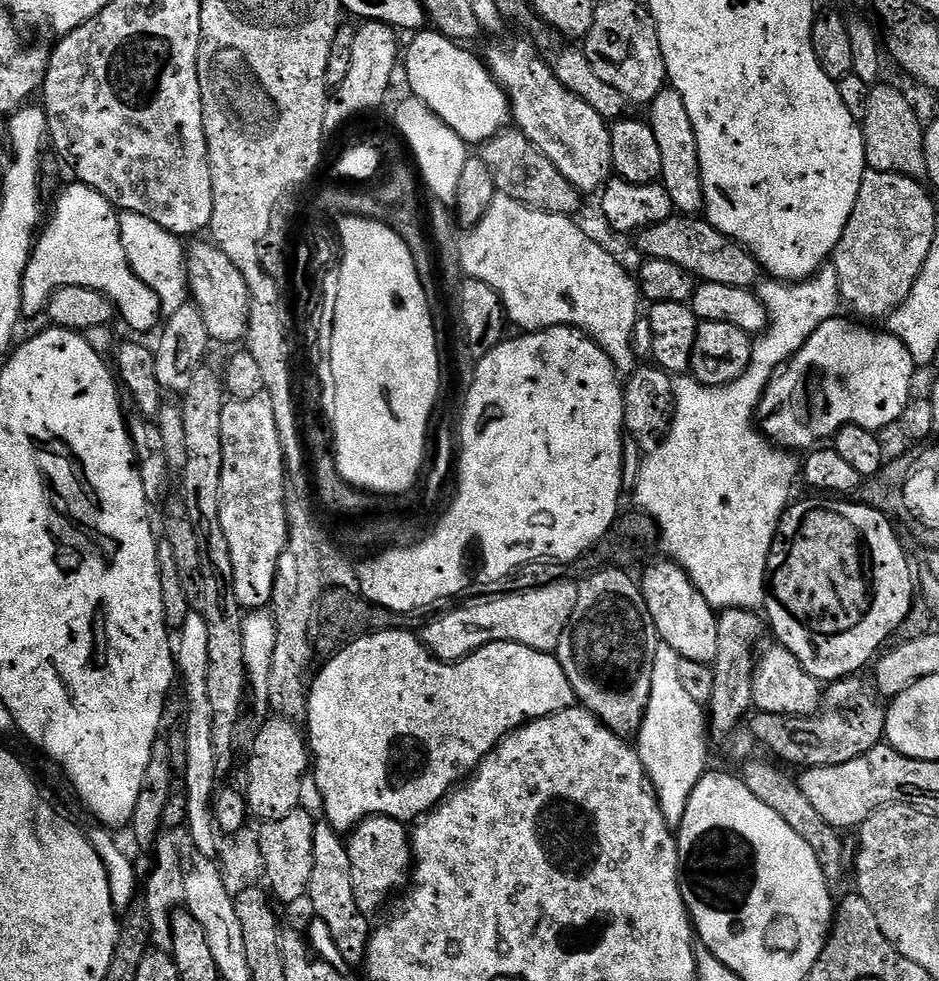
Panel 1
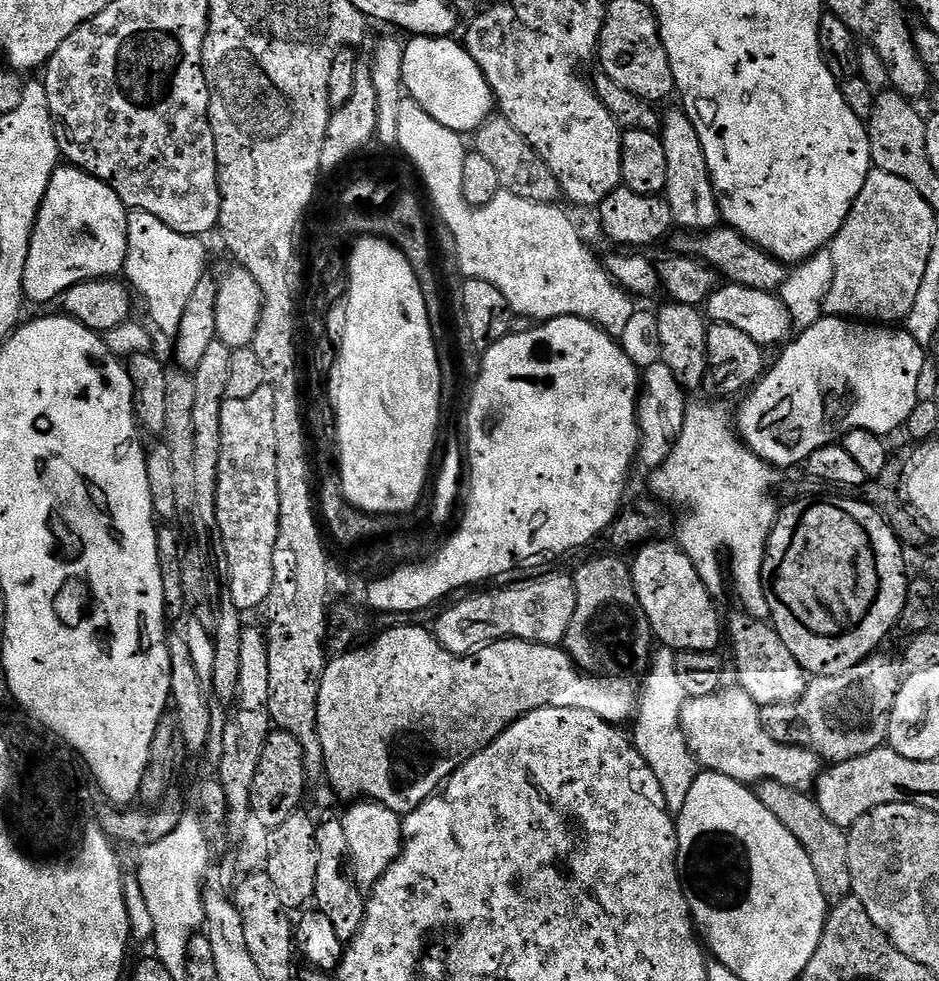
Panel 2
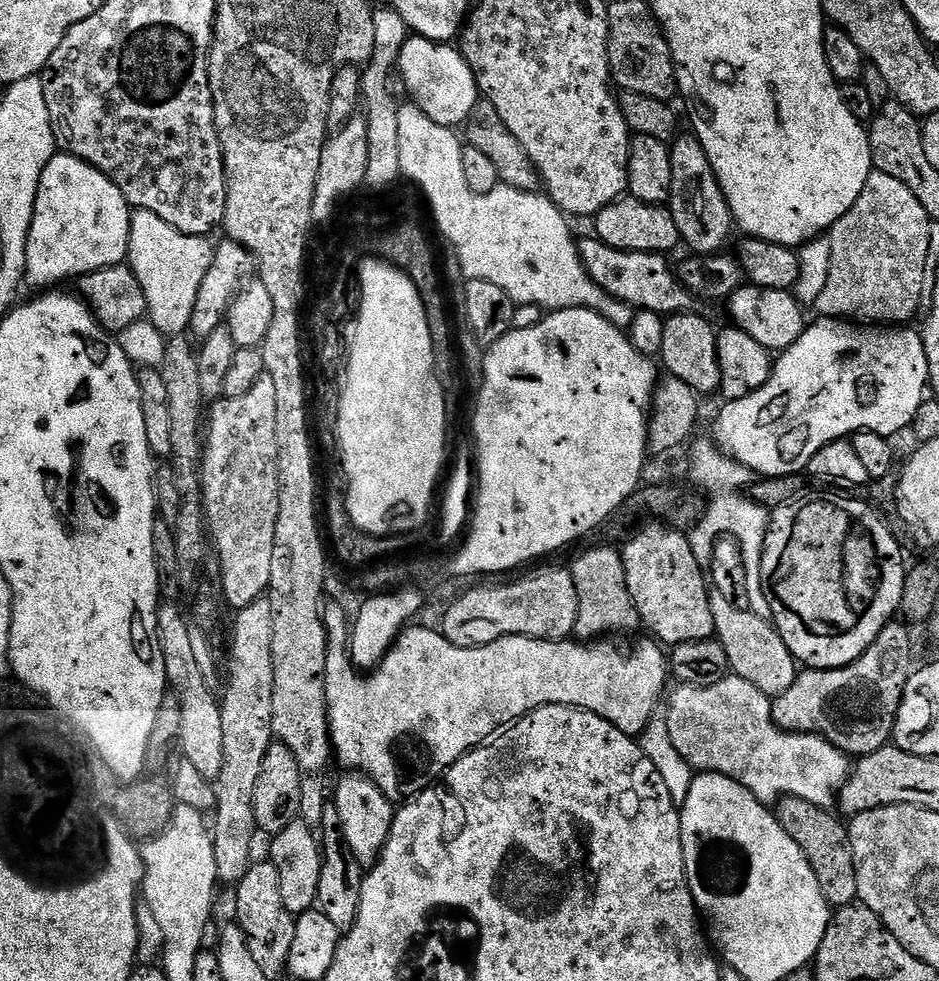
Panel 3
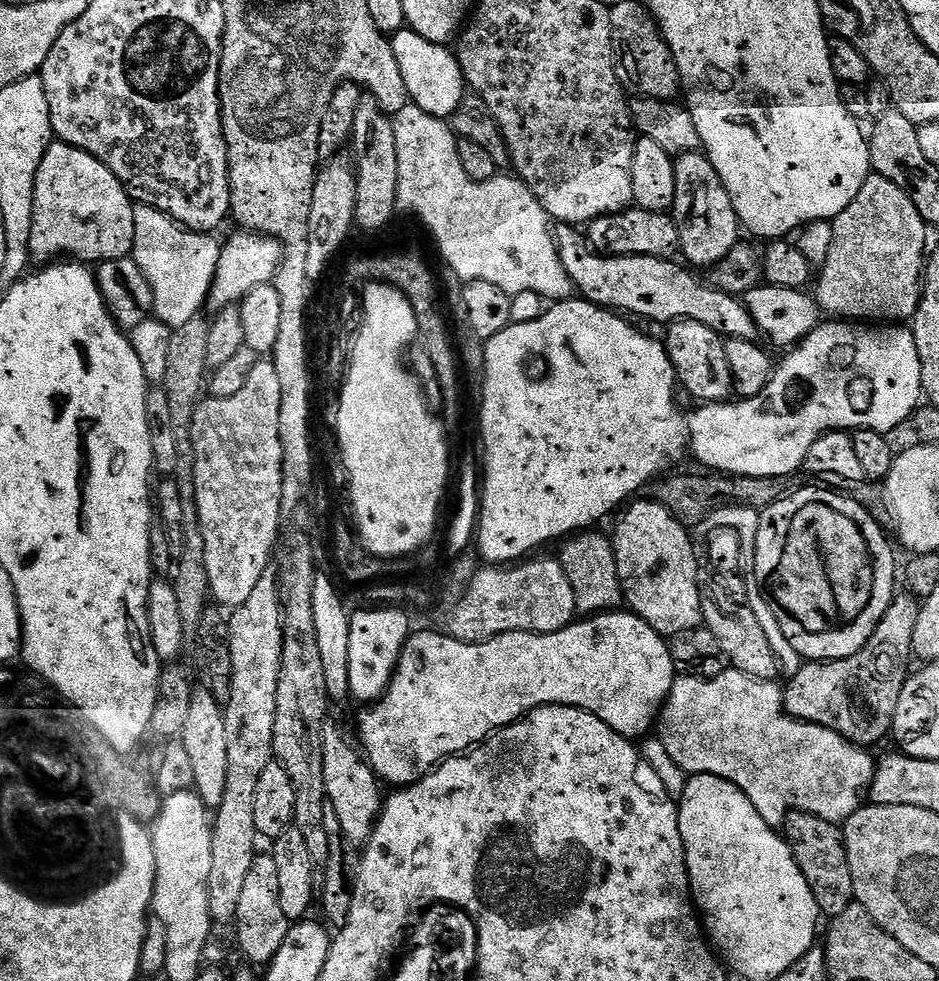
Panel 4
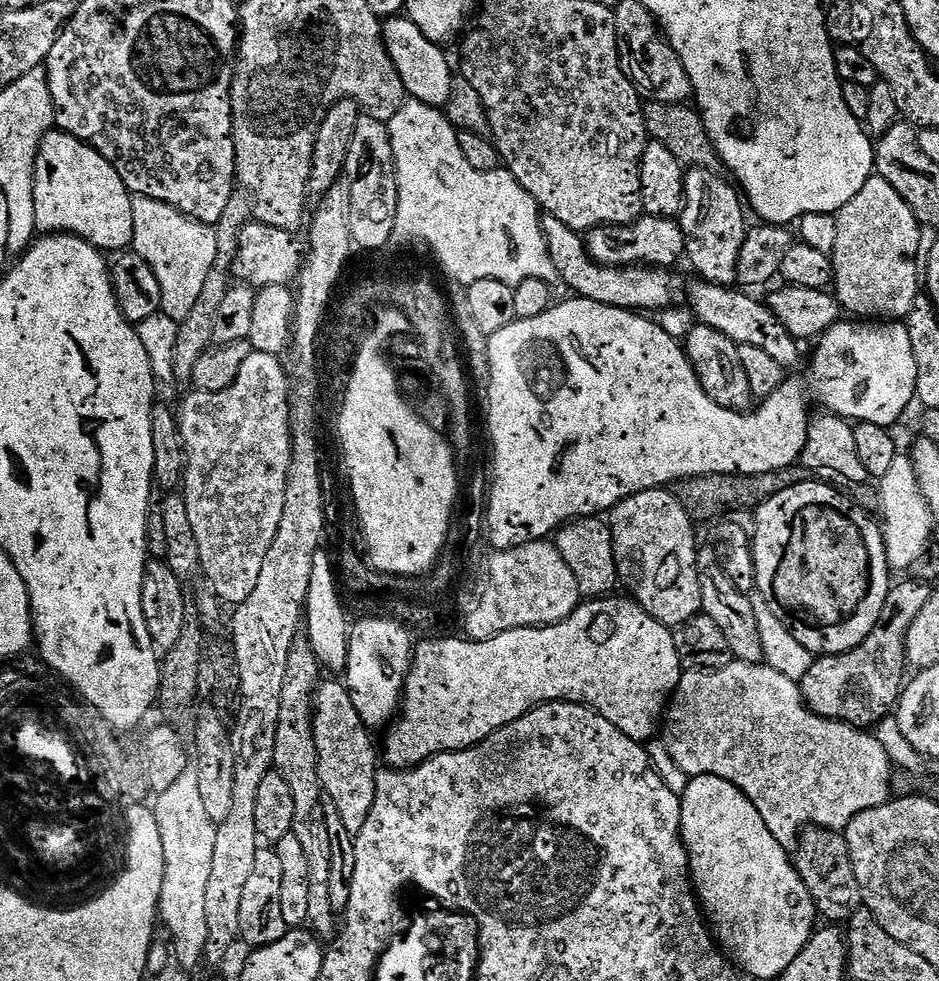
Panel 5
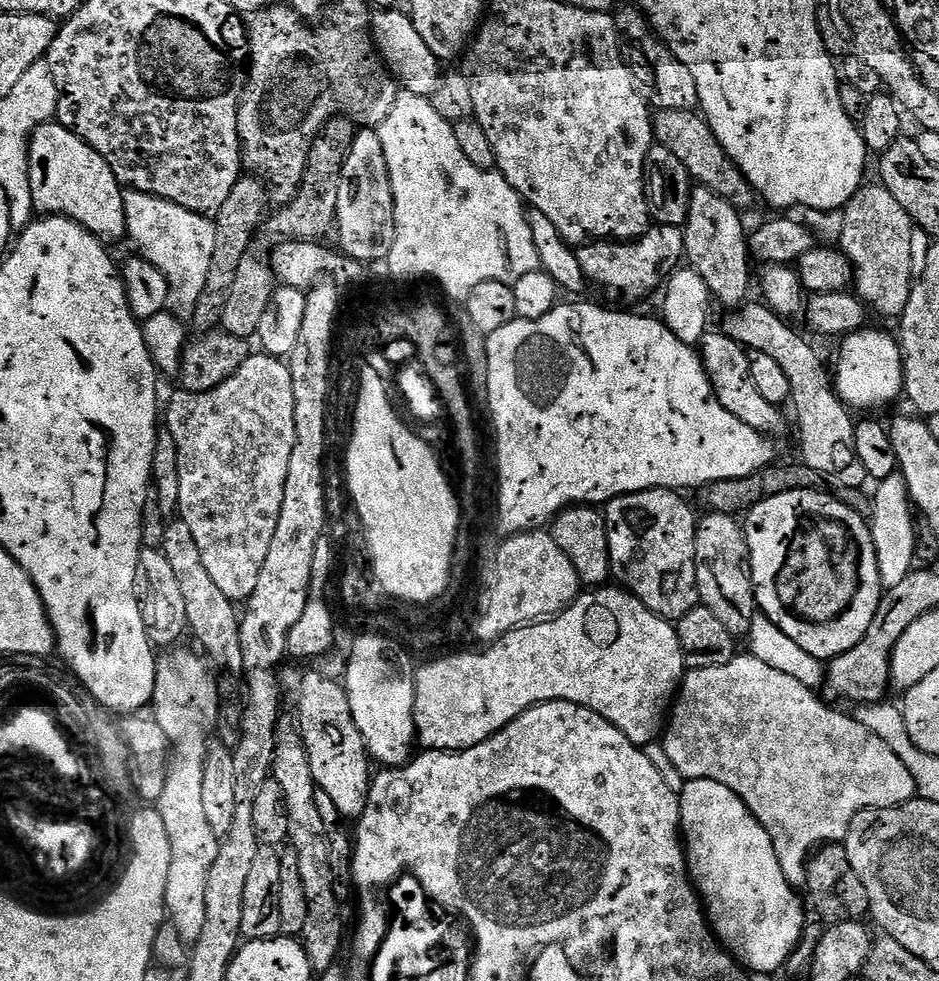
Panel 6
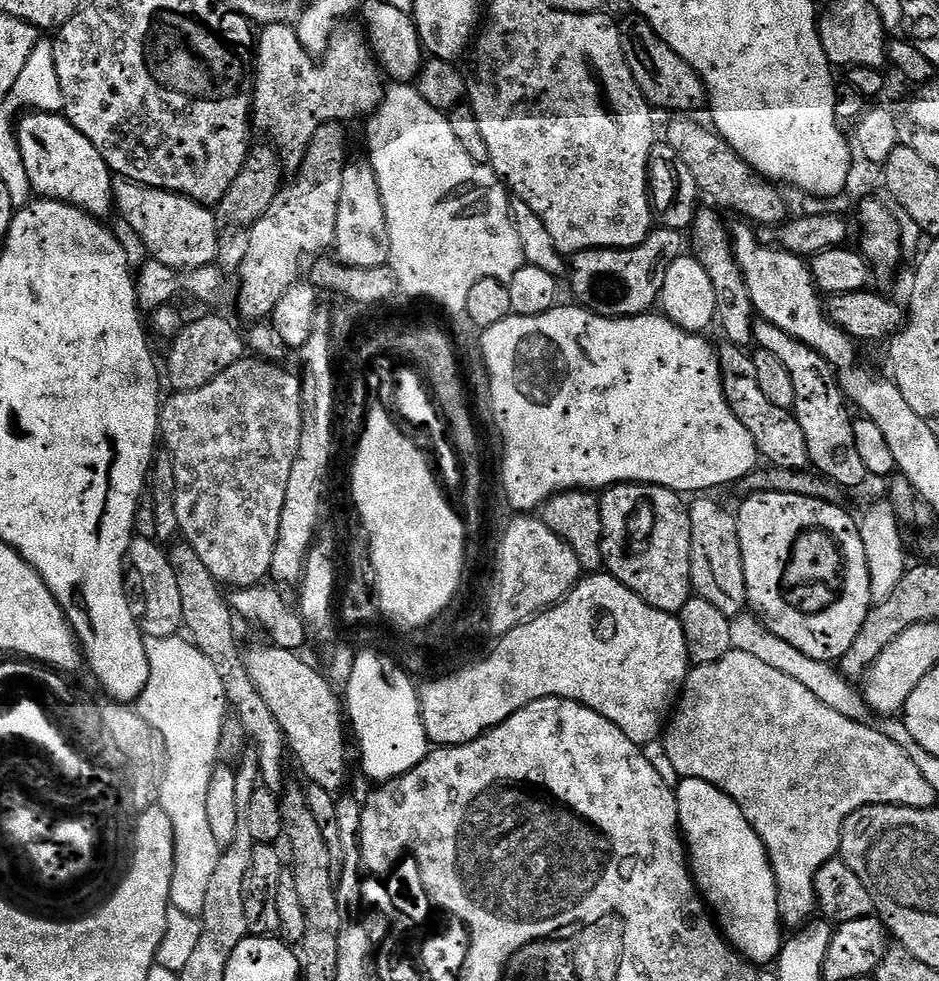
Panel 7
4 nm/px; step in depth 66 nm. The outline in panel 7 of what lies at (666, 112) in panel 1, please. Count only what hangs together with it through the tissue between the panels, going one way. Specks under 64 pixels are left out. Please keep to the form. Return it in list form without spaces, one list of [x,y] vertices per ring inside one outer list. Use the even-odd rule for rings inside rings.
[[[701,207],[696,213],[696,221],[690,229],[690,248],[694,257],[702,264],[711,279],[711,285],[717,294],[716,320],[718,328],[724,331],[723,339],[730,344],[736,344],[739,348],[747,349],[748,343],[753,343],[758,319],[756,307],[750,298],[750,290],[746,290],[746,278],[736,261],[736,255],[732,249],[732,237],[729,229],[724,228],[724,220],[721,213],[715,207]]]

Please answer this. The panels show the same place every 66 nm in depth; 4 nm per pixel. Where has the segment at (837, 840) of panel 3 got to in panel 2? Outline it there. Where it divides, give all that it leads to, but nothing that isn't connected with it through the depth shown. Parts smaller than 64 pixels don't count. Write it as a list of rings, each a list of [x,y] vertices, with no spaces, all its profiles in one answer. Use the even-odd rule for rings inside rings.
[[[762,780],[755,785],[754,791],[757,798],[798,838],[802,850],[810,858],[810,866],[814,866],[814,874],[818,874],[818,886],[822,894],[828,899],[829,905],[842,902],[846,897],[852,895],[852,879],[850,878],[850,846],[848,845],[848,834],[845,829],[834,826],[826,814],[822,814],[822,806],[818,806],[815,795],[799,788],[782,786],[782,782],[773,780]]]

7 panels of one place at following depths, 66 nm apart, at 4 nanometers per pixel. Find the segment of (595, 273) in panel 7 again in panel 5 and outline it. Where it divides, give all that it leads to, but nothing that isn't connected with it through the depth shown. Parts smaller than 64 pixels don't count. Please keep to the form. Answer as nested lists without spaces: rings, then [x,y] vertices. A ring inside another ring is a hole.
[[[645,214],[632,224],[618,224],[590,229],[584,236],[584,251],[587,252],[591,260],[604,265],[606,268],[634,268],[643,266],[645,268],[668,270],[676,266],[672,264],[678,263],[684,256],[684,235],[676,220],[667,220],[666,218]]]

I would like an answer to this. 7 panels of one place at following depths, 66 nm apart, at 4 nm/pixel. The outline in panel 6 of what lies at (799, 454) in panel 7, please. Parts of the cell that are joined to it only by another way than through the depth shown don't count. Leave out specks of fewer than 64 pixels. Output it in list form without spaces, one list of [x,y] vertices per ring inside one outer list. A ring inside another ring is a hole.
[[[708,330],[699,342],[698,351],[712,387],[712,394],[718,398],[721,406],[734,414],[734,418],[738,418],[738,422],[769,438],[777,438],[776,436],[787,430],[788,424],[780,413],[783,411],[777,405],[766,402],[766,398],[762,398],[758,391],[758,386],[754,386],[754,378],[750,378],[749,349],[734,342],[734,338],[730,338],[723,330]]]

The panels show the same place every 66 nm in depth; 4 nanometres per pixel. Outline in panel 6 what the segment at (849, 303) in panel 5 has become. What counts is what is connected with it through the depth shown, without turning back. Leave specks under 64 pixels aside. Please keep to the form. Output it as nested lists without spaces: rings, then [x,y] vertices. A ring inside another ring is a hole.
[[[868,182],[861,186],[842,211],[846,226],[842,226],[838,247],[852,263],[855,295],[859,296],[861,302],[868,305],[875,315],[877,312],[880,316],[903,316],[906,306],[914,298],[914,225],[910,214],[902,210],[894,194],[890,194],[890,190],[886,190],[879,182]]]

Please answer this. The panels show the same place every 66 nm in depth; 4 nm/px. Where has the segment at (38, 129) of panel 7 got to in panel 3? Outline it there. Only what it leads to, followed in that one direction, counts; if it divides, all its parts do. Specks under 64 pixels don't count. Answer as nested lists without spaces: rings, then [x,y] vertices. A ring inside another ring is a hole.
[[[57,154],[50,158],[38,182],[34,202],[34,222],[26,242],[26,262],[22,266],[22,280],[36,290],[52,290],[63,280],[75,281],[81,276],[102,270],[106,266],[123,264],[128,259],[130,222],[133,209],[126,202],[122,190],[94,166],[82,162],[77,156]]]

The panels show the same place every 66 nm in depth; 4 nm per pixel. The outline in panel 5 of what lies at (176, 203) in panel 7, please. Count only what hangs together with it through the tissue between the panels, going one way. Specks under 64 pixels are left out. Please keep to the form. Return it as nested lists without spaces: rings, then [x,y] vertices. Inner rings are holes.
[[[133,196],[132,209],[134,238],[131,251],[138,253],[150,270],[154,270],[158,286],[162,286],[161,313],[182,321],[186,314],[190,314],[194,302],[198,302],[198,294],[202,294],[202,285],[206,283],[206,274],[210,274],[210,266],[214,266],[214,254],[218,254],[215,227],[190,218],[166,202],[145,196]]]

